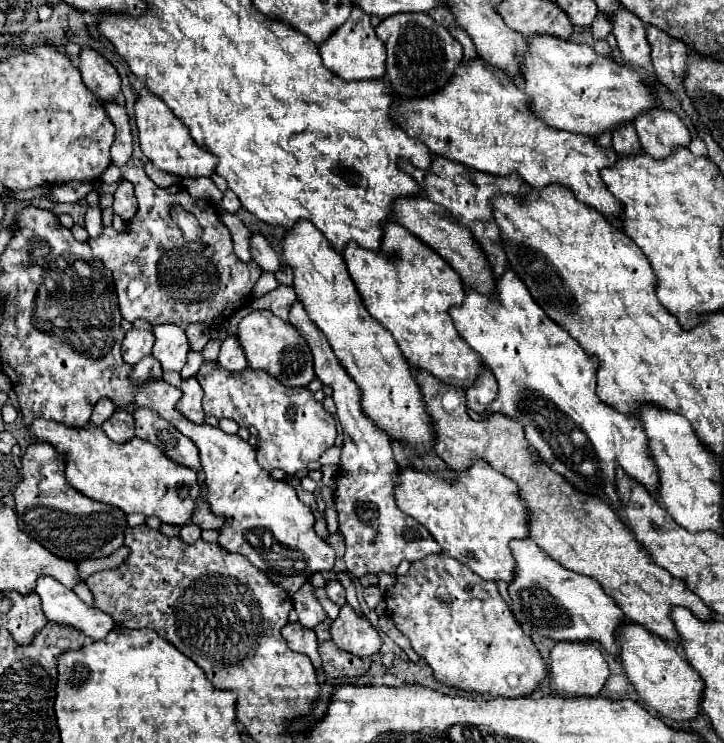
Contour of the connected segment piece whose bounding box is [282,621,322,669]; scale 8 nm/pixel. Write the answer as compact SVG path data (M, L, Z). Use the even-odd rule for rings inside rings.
M296 621L296 623L288 623L288 625L282 629L282 635L284 635L284 639L288 641L288 645L290 645L292 651L308 655L310 661L312 661L312 665L314 665L316 669L322 667L322 661L320 661L320 655L318 655L318 637L316 637L316 631L314 631L314 629L302 627L302 625Z

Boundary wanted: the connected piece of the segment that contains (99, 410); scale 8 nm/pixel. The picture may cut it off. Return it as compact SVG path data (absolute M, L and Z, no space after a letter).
M100 399L100 403L96 403L96 407L92 411L90 423L100 427L100 423L104 423L104 419L108 419L114 411L116 411L116 407L114 407L114 403L110 399Z

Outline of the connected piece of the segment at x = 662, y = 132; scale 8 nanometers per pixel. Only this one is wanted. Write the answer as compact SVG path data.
M656 107L656 111L648 111L648 115L640 115L632 123L636 127L642 149L656 159L668 157L678 145L688 147L690 133L688 127L680 121L680 117L664 107Z

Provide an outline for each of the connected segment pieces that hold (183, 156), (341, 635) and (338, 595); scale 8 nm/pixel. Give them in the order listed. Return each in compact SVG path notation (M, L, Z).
M146 87L138 93L136 99L136 125L138 125L138 137L142 153L164 173L172 173L178 177L212 177L216 169L216 155L210 151L204 151L200 145L194 143L190 137L188 127L172 113L172 109L152 95Z
M348 603L340 607L340 615L332 623L330 631L334 643L340 649L350 651L362 659L372 657L380 651L380 633L376 631L376 627L372 627L366 615L358 613Z
M328 579L328 581L326 581L326 585L324 585L324 591L326 591L328 599L330 599L330 601L334 601L336 605L344 605L344 603L346 603L346 597L344 597L344 587L342 587L338 581Z

